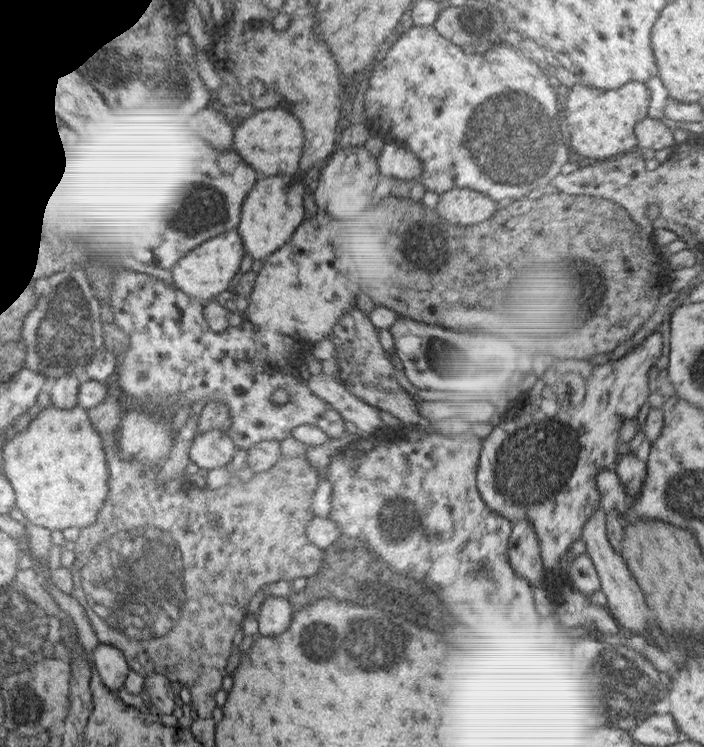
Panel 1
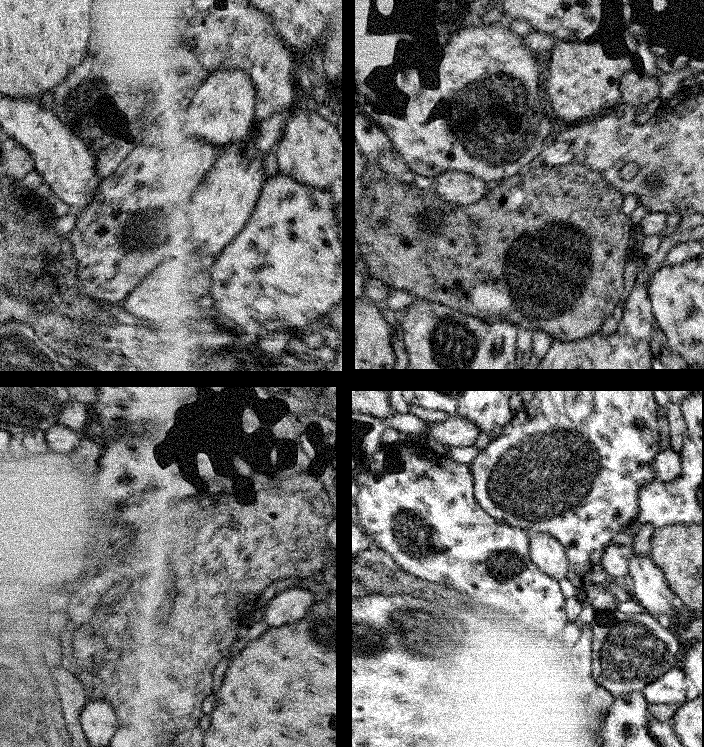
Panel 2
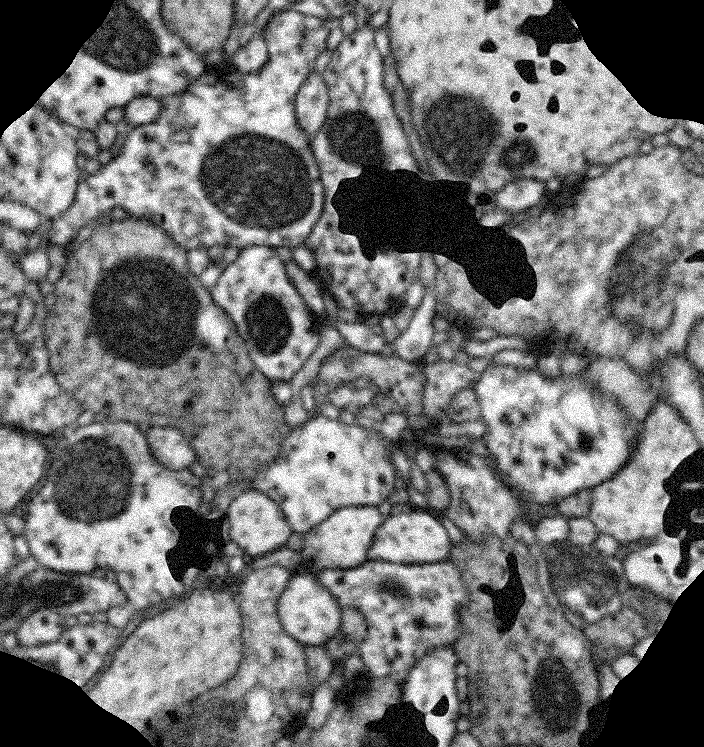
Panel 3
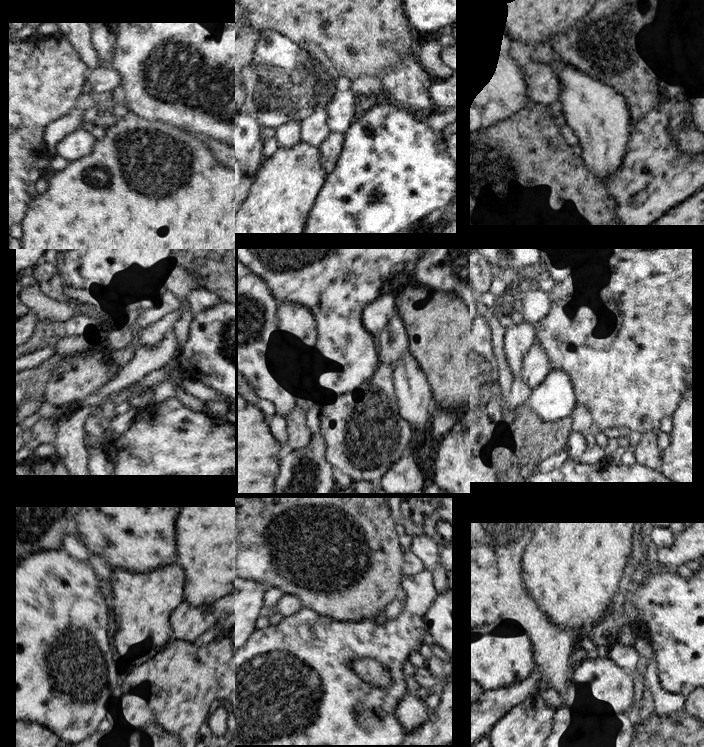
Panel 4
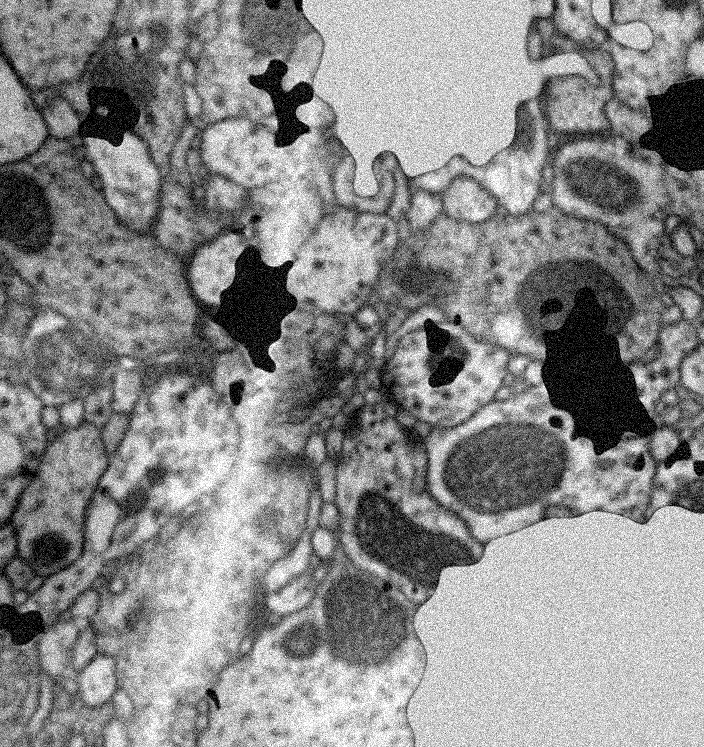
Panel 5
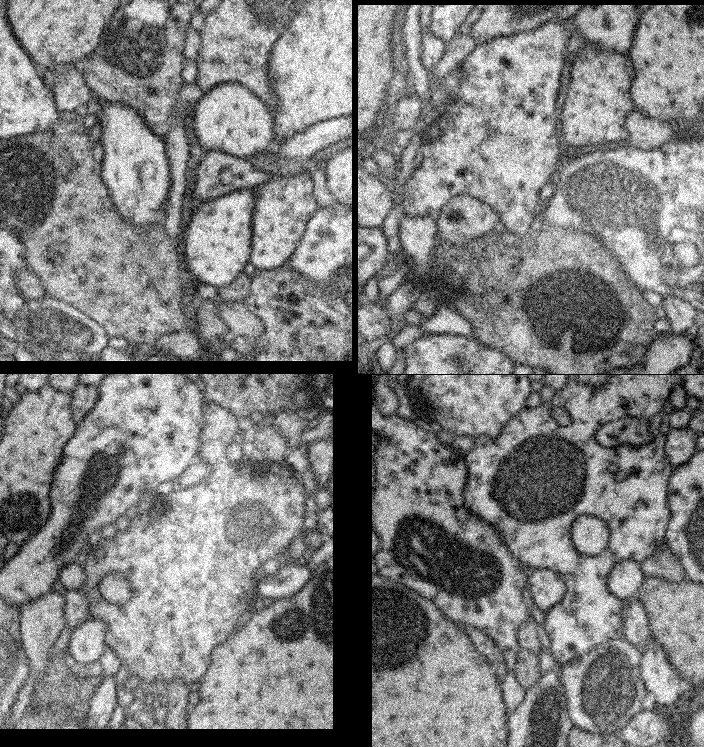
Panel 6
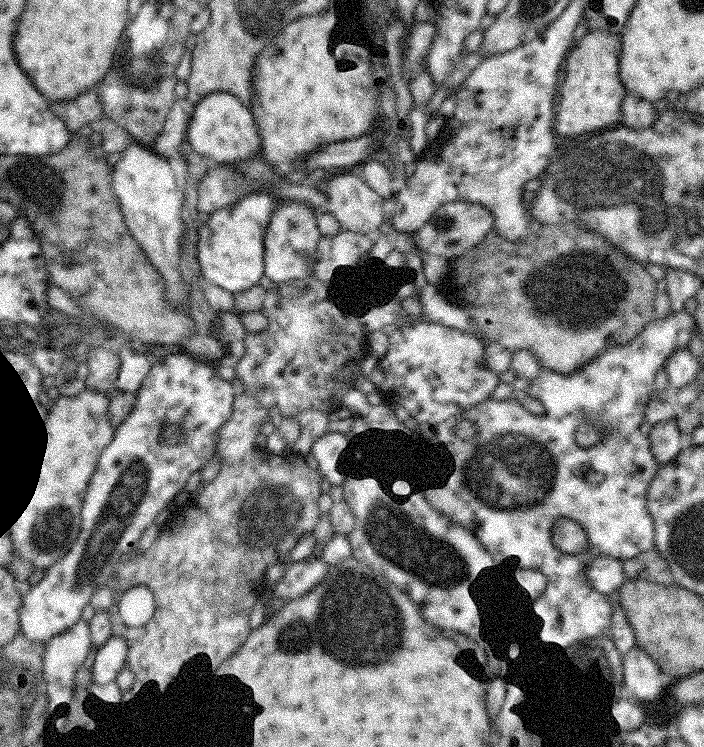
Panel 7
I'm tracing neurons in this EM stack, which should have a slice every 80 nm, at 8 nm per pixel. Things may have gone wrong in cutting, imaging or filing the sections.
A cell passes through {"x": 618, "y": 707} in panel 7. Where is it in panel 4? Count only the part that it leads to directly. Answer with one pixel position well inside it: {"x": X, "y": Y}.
{"x": 406, "y": 477}

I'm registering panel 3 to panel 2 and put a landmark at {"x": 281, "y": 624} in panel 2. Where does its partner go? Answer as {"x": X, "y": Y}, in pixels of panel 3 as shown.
{"x": 541, "y": 177}

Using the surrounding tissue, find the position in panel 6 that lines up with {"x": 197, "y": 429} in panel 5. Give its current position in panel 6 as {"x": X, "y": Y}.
{"x": 167, "y": 411}

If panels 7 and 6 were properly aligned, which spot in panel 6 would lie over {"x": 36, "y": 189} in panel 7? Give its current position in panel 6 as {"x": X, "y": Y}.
{"x": 26, "y": 177}

